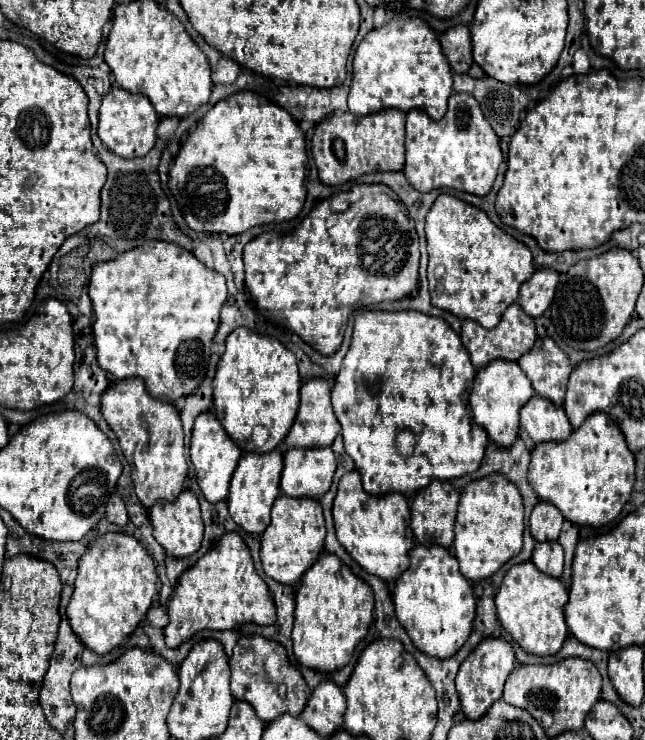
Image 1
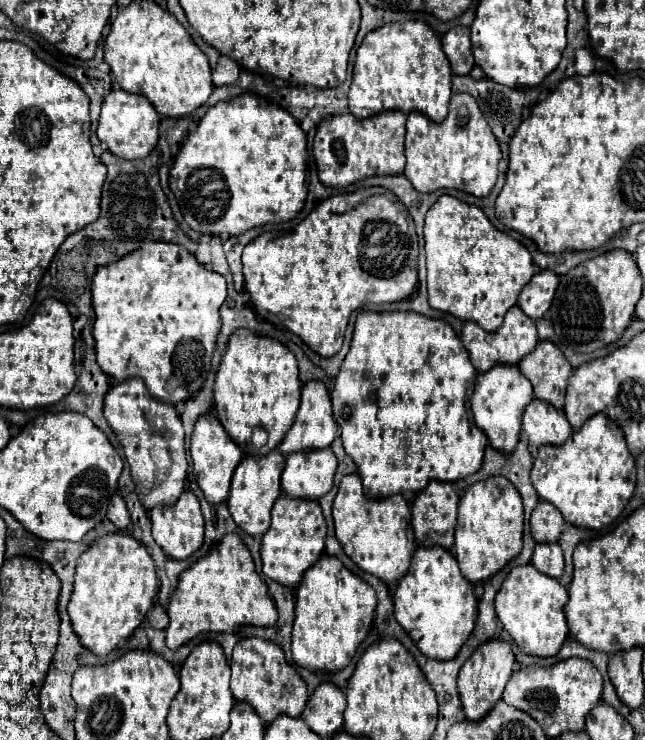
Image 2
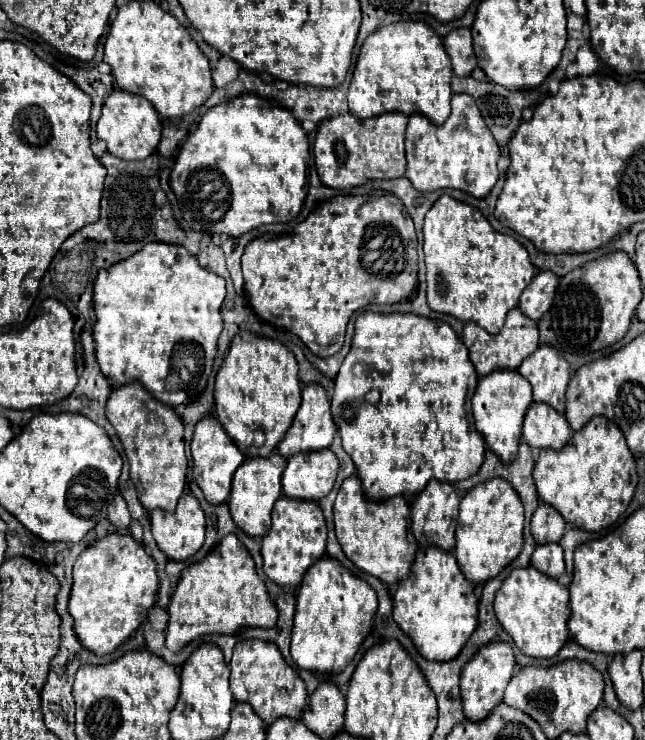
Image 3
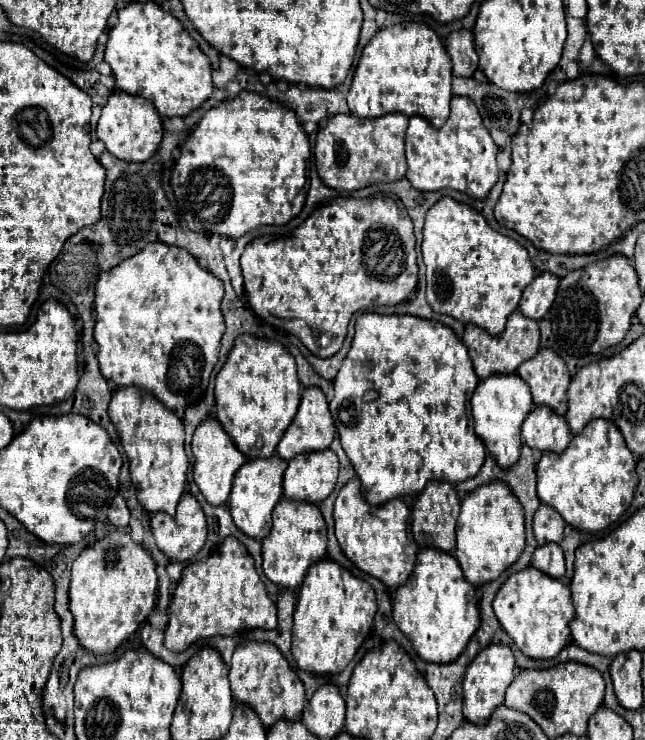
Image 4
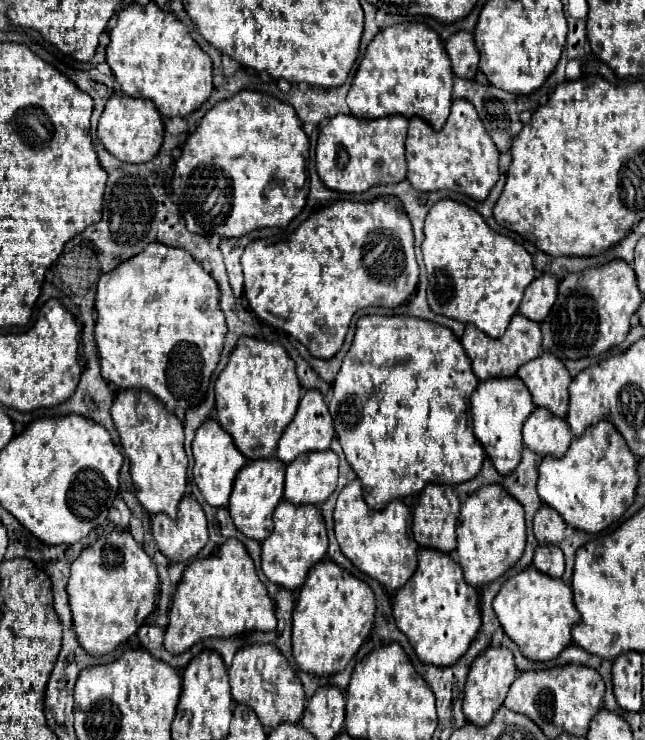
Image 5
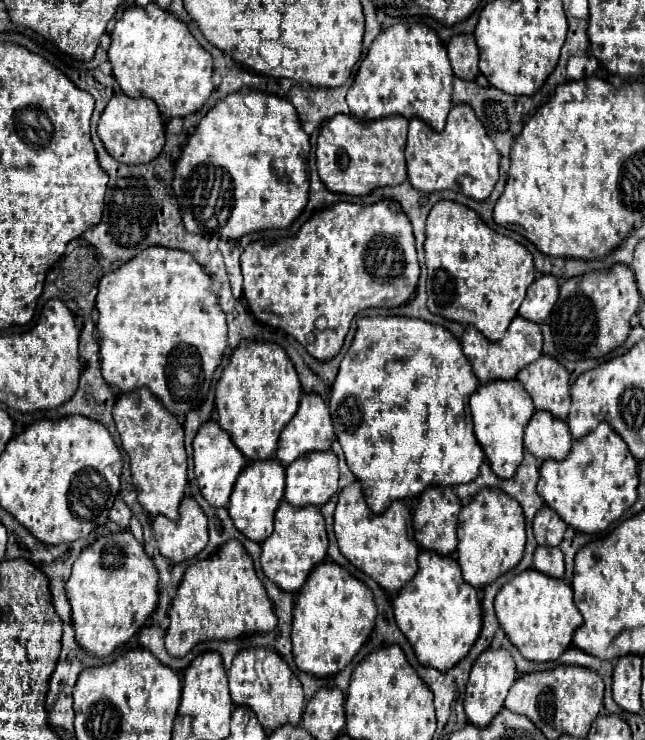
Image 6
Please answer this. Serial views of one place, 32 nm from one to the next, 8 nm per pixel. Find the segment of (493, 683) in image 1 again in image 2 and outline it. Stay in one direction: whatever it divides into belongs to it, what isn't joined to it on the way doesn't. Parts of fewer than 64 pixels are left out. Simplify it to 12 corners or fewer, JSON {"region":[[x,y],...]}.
{"region":[[484,642],[462,666],[468,720],[482,720],[514,672],[512,646]]}

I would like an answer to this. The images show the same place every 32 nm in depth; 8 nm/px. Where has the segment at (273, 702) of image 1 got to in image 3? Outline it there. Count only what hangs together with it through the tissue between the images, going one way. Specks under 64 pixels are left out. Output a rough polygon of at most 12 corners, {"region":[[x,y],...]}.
{"region":[[236,644],[230,690],[264,724],[308,698],[276,644]]}

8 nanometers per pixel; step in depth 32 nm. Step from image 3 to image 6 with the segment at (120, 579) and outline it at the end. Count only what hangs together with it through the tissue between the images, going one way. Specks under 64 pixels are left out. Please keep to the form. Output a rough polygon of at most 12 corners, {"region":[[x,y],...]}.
{"region":[[130,530],[98,538],[66,594],[78,644],[108,656],[146,626],[158,572]]}

